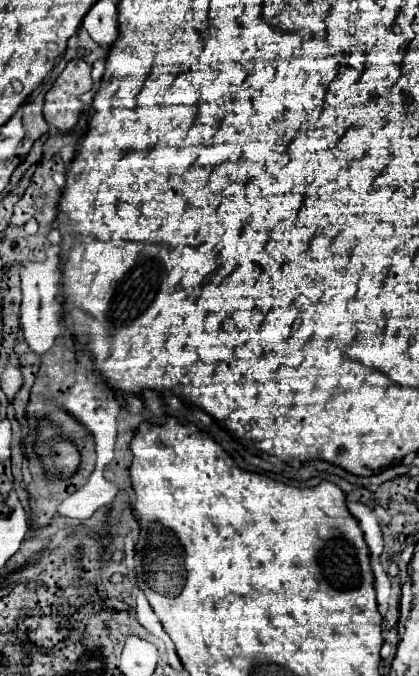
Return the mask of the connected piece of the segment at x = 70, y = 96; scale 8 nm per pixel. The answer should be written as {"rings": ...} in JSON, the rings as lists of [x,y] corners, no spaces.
{"rings":[[[82,58],[68,62],[64,72],[58,76],[44,102],[44,118],[60,132],[68,134],[80,116],[82,96],[92,88],[90,66]]]}

